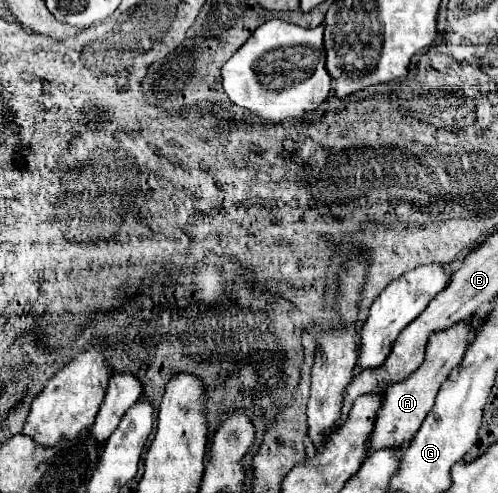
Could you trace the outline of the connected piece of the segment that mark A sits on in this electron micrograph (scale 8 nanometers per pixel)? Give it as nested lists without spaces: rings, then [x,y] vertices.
[[[466,319],[444,331],[436,331],[430,335],[424,363],[410,377],[386,389],[384,403],[376,413],[376,427],[374,427],[372,439],[368,443],[370,449],[380,449],[386,445],[402,445],[402,443],[408,443],[410,437],[414,437],[414,433],[420,429],[422,421],[426,419],[428,411],[432,409],[442,381],[446,381],[450,371],[458,365],[458,361],[462,361],[464,351],[468,347],[470,333],[472,333],[472,319]]]

